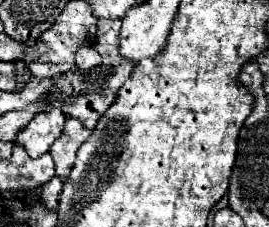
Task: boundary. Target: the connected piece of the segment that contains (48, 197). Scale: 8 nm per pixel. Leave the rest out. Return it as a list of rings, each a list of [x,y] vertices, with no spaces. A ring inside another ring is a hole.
[[[58,175],[52,181],[48,181],[48,183],[42,185],[42,189],[44,189],[44,203],[50,209],[56,209],[58,207],[58,195],[62,191],[62,185],[64,185],[64,181],[58,179]]]

